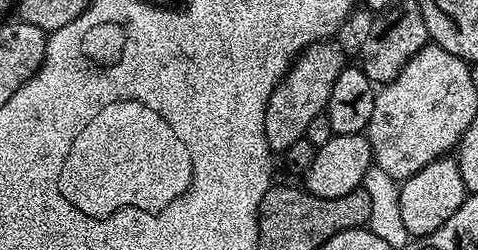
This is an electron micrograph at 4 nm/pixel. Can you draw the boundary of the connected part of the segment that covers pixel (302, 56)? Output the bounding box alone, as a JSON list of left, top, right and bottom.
[265,39,349,154]

